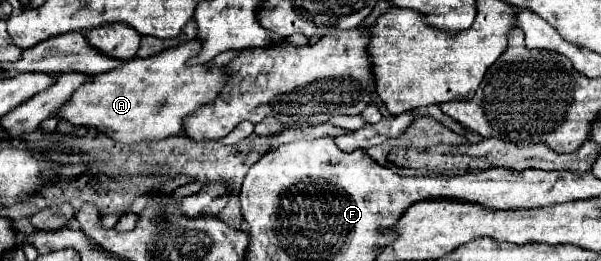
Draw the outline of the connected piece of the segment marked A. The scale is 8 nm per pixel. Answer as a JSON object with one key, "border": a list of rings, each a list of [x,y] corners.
{"border":[[[193,39],[189,43],[181,43],[179,47],[161,51],[161,55],[157,53],[157,55],[151,55],[147,59],[135,57],[129,63],[123,63],[111,71],[91,75],[79,89],[73,91],[71,99],[61,107],[61,111],[55,113],[55,117],[69,121],[73,125],[95,127],[95,129],[107,133],[111,139],[121,141],[121,143],[157,141],[157,139],[165,139],[171,135],[179,135],[183,117],[197,111],[197,107],[213,101],[219,95],[221,87],[225,85],[225,73],[219,67],[207,69],[205,65],[197,65],[197,67],[187,65],[187,61],[193,55],[197,55],[199,51],[201,51],[201,43],[197,39]]]}

